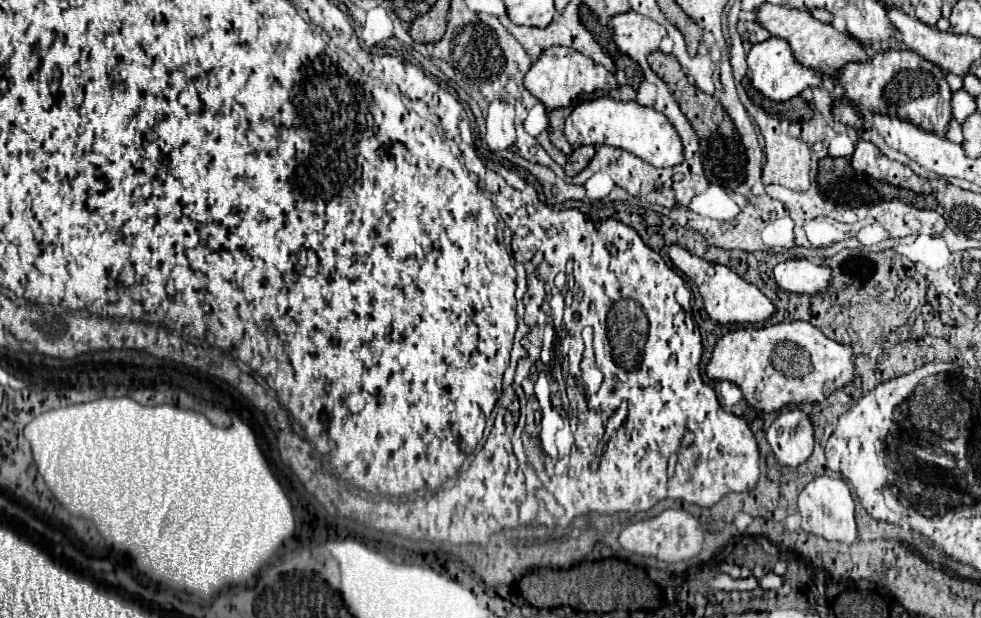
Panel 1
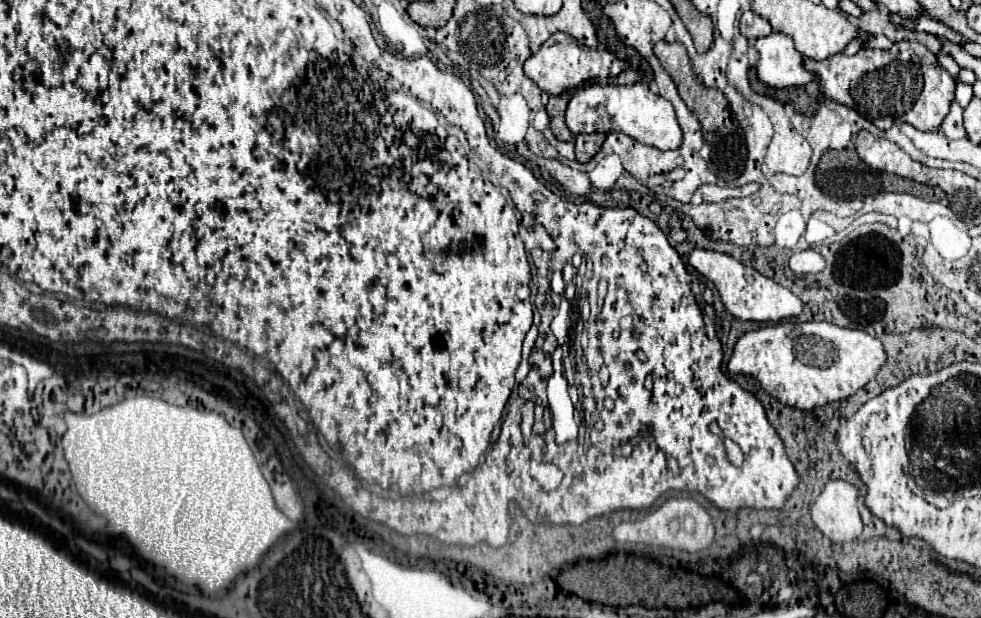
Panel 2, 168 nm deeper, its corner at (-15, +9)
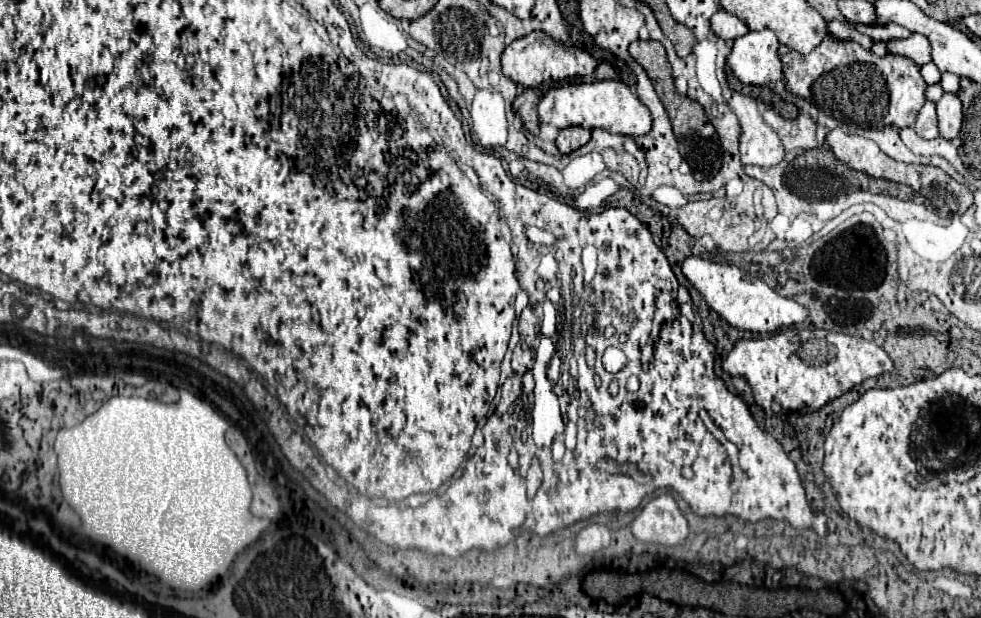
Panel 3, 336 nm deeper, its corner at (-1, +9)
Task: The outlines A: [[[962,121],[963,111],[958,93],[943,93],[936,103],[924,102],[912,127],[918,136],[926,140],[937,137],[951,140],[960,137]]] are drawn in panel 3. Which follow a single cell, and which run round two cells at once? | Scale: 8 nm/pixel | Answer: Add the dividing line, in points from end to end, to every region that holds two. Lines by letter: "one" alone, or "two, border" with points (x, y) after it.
A: two, border (936, 103), (936, 125), (940, 136)

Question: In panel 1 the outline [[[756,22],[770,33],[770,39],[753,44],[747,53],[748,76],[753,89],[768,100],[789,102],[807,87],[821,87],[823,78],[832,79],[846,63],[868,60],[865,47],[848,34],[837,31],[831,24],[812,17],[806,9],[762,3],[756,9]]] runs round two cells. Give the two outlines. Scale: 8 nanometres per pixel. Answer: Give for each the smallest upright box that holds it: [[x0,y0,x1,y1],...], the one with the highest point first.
[[756,3,868,79],[746,36,823,102]]

